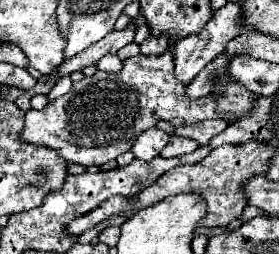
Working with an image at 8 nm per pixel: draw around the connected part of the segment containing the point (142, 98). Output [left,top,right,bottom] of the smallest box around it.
[21,44,233,166]

